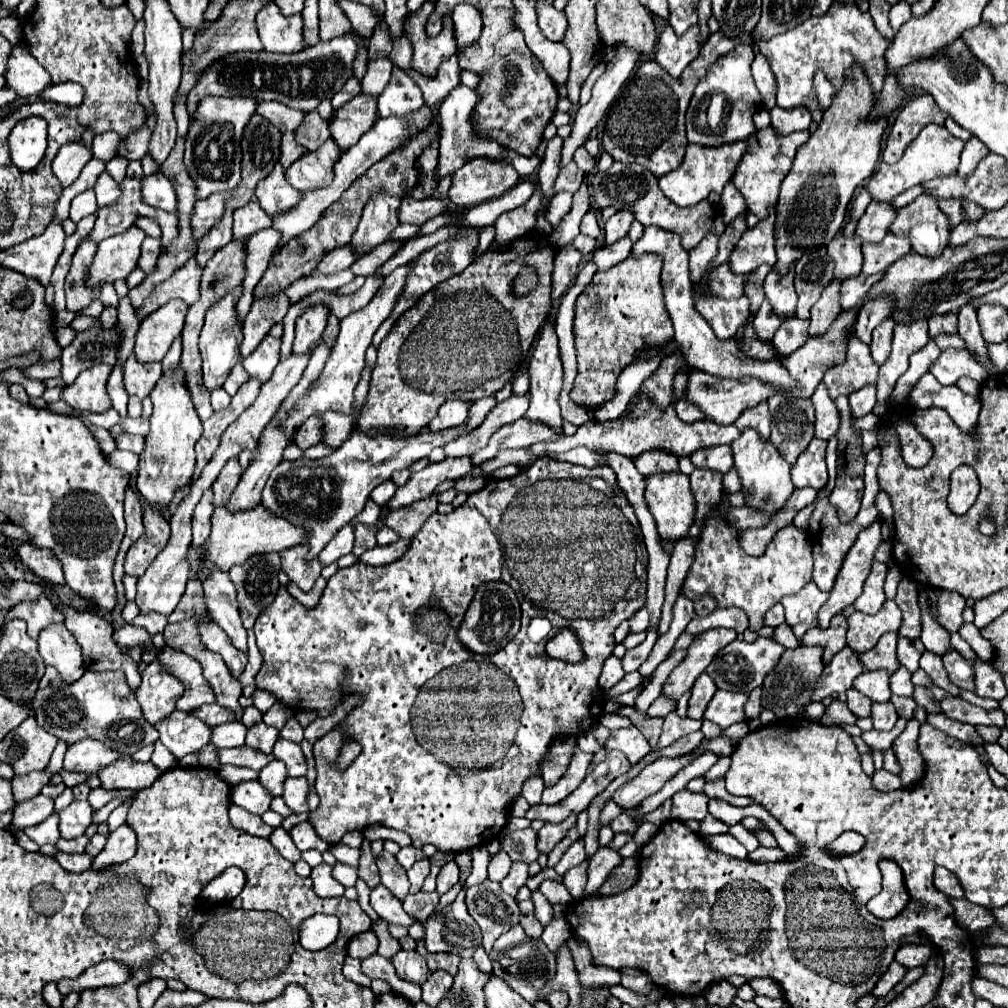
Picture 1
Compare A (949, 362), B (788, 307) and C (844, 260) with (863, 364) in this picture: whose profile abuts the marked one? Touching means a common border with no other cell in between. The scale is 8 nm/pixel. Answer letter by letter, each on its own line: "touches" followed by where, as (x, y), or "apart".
A: apart
B: apart
C: apart

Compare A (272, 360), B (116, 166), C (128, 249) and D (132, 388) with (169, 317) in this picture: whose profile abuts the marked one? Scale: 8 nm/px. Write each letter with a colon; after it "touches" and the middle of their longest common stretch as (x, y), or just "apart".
A: apart
B: apart
C: apart
D: touches (144, 362)

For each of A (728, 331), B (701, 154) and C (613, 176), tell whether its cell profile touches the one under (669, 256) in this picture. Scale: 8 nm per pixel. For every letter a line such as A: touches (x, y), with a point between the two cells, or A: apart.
A: touches (709, 324)
B: apart
C: touches (671, 232)

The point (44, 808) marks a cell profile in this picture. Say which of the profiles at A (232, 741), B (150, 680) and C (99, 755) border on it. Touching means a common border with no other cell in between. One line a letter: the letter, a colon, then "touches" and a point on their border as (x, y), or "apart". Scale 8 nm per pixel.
A: apart
B: apart
C: apart

